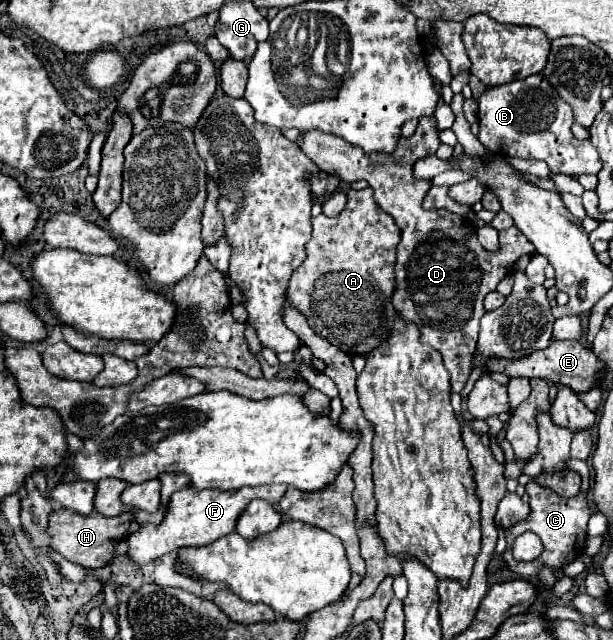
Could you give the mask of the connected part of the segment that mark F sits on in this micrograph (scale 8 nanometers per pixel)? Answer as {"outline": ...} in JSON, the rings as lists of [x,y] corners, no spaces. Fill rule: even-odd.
{"outline":[[[257,486],[257,488],[244,487],[239,490],[215,490],[215,488],[183,488],[171,496],[171,506],[165,510],[161,524],[143,524],[139,532],[133,532],[125,544],[127,554],[137,564],[147,564],[163,554],[171,552],[177,554],[185,546],[205,546],[209,542],[215,542],[217,538],[223,538],[231,534],[237,526],[237,518],[255,498],[265,498],[269,502],[279,500],[285,494],[287,486]]]}

